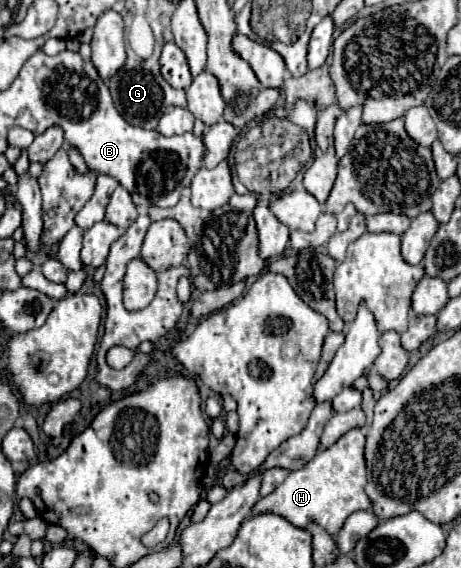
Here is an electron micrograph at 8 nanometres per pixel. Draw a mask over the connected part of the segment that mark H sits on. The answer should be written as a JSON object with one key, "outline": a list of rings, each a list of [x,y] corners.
{"outline":[[[352,428],[334,446],[318,452],[304,468],[290,472],[290,476],[268,496],[258,500],[254,514],[274,512],[284,516],[290,524],[306,528],[308,524],[320,524],[328,534],[338,536],[346,518],[358,510],[372,510],[372,500],[366,496],[366,458],[364,458],[366,436],[362,428]]]}

